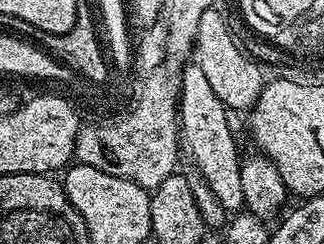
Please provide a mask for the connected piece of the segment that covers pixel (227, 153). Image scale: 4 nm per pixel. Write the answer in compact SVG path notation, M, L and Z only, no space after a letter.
M195 62L186 64L181 73L181 94L179 97L179 134L183 147L191 150L196 165L203 172L212 193L223 208L240 209L245 203L243 198L243 178L241 177L242 157L237 156L237 140L229 125L230 113L224 102L211 90L206 75Z

